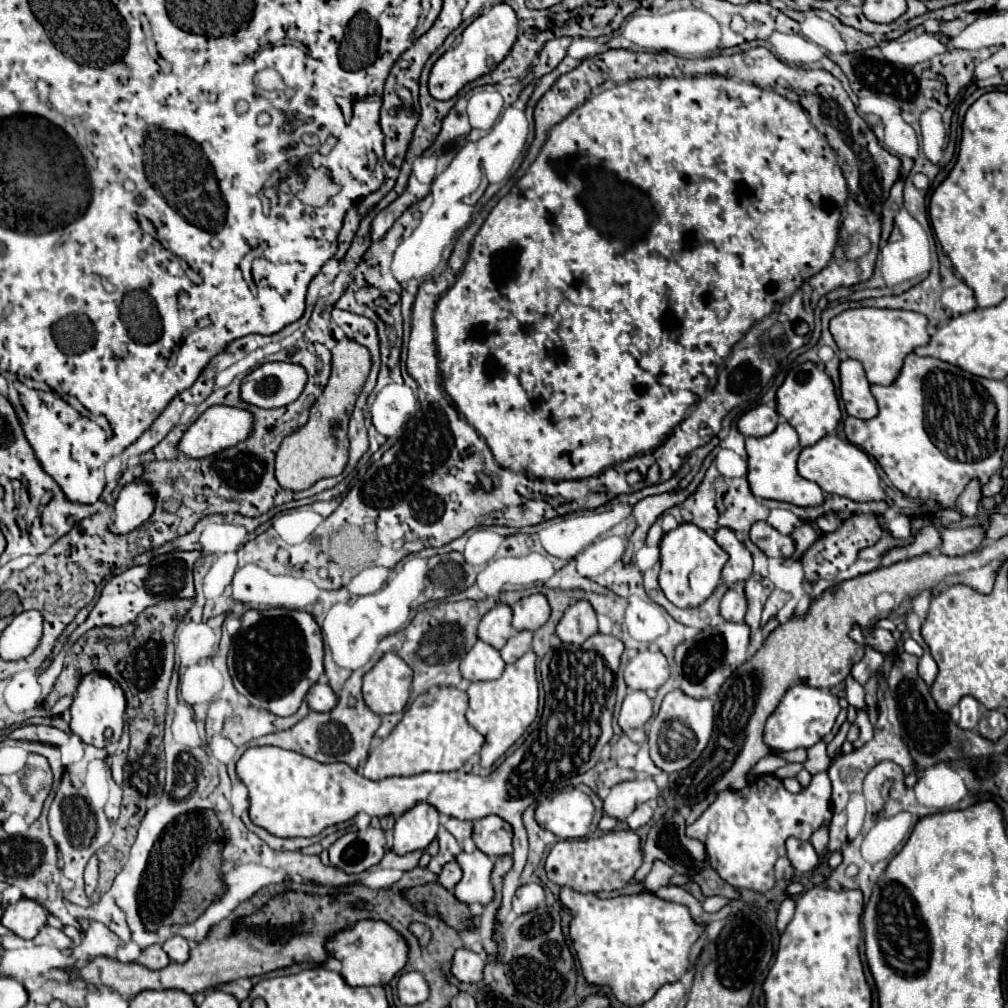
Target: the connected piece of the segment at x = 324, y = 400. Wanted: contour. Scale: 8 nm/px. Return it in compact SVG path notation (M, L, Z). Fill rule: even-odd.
M342 338L332 348L332 374L324 392L316 398L316 404L310 408L308 422L286 436L276 452L276 480L282 488L298 492L314 486L322 478L338 476L344 472L348 462L348 420L354 408L356 398L362 392L364 380L370 372L370 352L356 344L354 340Z

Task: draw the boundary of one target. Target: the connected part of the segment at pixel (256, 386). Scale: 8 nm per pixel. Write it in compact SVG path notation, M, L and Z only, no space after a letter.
M262 364L242 380L242 398L260 408L280 408L302 394L306 380L308 374L300 364Z

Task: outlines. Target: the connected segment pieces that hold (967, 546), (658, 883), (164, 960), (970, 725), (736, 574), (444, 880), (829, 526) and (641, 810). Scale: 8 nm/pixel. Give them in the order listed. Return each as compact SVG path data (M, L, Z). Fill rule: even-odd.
M970 526L960 530L944 528L940 552L946 556L964 556L968 552L974 552L984 538L986 538L986 530L982 526Z
M658 860L658 862L652 866L650 874L644 878L644 886L646 886L648 892L656 892L658 888L668 886L672 876L674 876L674 870L672 870L668 864L664 864L664 862Z
M154 944L154 946L148 946L146 950L142 950L140 958L138 958L138 964L150 968L150 970L160 970L160 968L166 968L168 966L168 954L162 950L162 946Z
M964 696L960 700L960 720L958 726L964 730L974 730L978 724L978 710L980 710L980 702L972 696Z
M720 528L714 536L718 546L730 556L724 570L722 570L722 580L732 586L740 580L748 580L752 574L752 556L748 548L736 538L736 534L730 528Z
M450 862L450 864L446 864L444 868L442 868L442 872L440 872L440 876L438 876L438 882L446 888L446 890L454 890L454 886L460 882L460 878L462 878L462 870L460 870L460 866L456 864L456 862Z
M826 514L826 516L820 516L818 520L816 520L816 526L818 526L818 530L820 532L834 532L836 528L838 528L838 520L836 520L836 516L834 514Z
M644 802L644 804L640 804L640 806L628 816L626 824L630 826L630 830L638 830L640 826L644 826L644 824L650 822L652 814L654 814L654 808L652 808L648 802Z

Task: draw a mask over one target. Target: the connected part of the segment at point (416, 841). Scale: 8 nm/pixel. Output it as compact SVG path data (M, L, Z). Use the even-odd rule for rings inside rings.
M416 804L412 810L396 818L394 826L394 852L408 854L414 850L424 850L436 838L438 832L438 812L428 804Z

